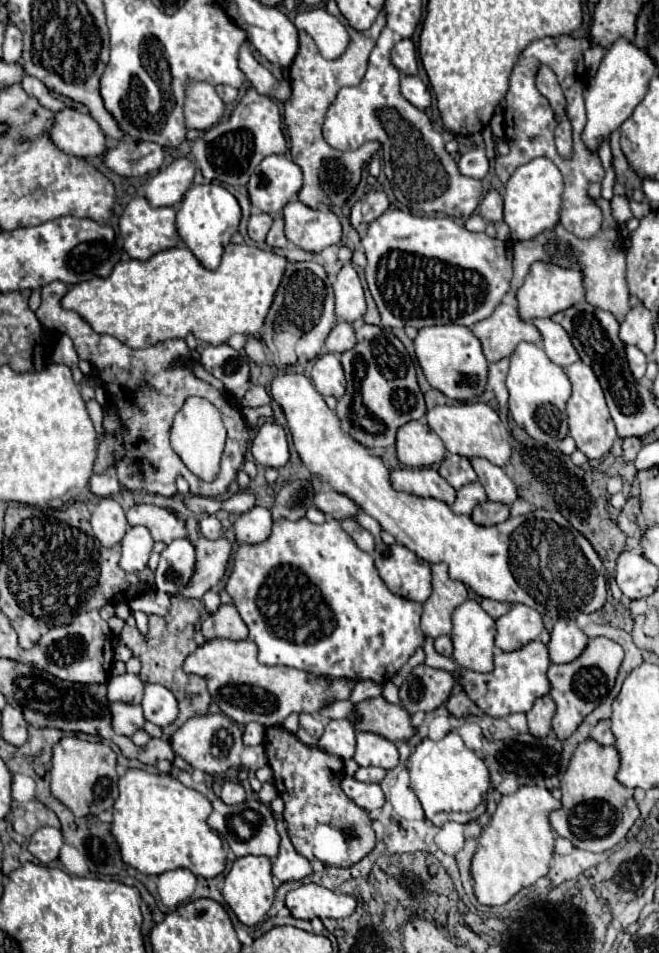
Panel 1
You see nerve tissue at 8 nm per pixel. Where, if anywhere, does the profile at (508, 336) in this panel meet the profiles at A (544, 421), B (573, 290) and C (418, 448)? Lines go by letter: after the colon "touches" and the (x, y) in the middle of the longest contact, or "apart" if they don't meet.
A: touches (527, 342)
B: touches (518, 313)
C: apart

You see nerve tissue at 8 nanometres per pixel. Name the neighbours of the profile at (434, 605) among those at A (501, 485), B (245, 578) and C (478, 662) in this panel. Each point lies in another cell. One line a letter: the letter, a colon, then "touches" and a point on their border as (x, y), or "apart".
A: apart
B: touches (420, 622)
C: touches (452, 614)

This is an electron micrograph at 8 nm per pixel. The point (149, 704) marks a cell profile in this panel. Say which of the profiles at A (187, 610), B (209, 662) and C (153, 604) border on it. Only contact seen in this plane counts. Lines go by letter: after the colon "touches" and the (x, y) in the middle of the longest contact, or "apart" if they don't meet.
A: touches (172, 695)
B: apart
C: apart

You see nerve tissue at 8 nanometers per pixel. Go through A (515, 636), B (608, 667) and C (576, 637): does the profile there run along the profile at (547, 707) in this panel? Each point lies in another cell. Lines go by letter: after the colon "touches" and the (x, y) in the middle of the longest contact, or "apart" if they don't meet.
A: apart
B: touches (554, 712)
C: apart

